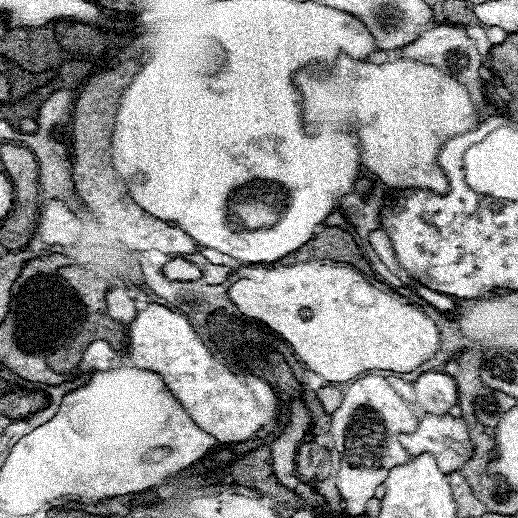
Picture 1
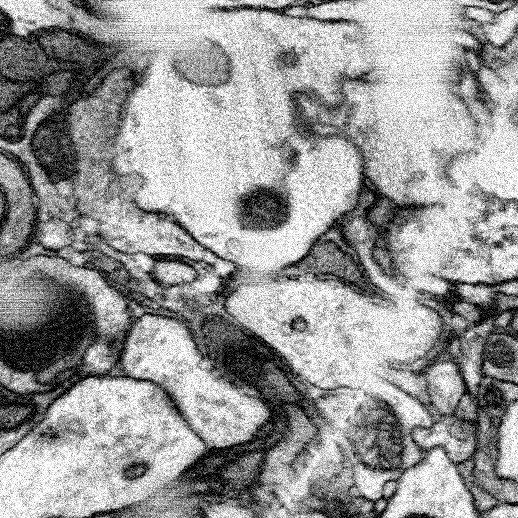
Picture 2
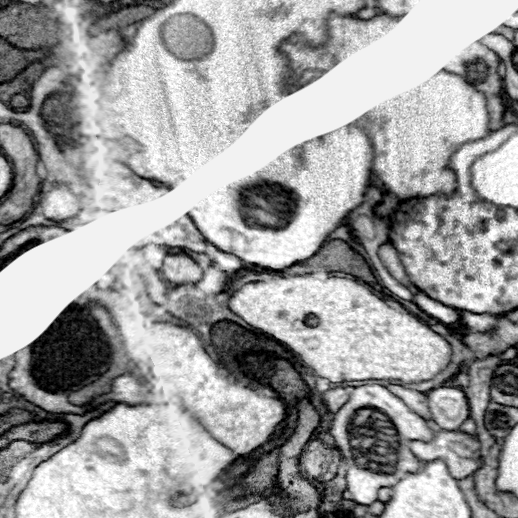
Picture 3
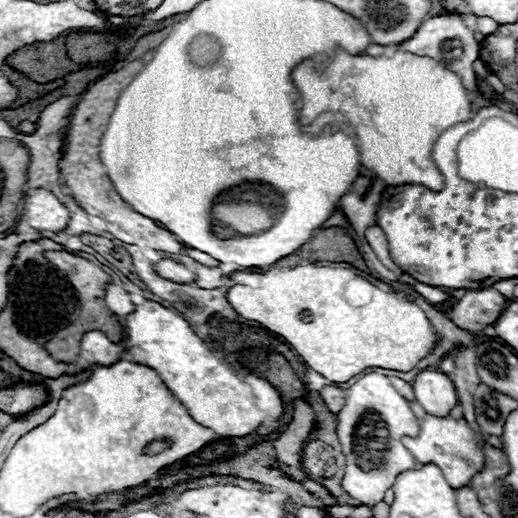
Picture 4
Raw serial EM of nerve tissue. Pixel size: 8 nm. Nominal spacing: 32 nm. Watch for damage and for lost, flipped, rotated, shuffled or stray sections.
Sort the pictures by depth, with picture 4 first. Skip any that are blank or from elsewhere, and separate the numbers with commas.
4, 1, 3, 2

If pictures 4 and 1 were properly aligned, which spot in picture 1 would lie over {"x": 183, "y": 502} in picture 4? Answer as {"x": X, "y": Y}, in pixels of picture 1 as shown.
{"x": 187, "y": 510}

